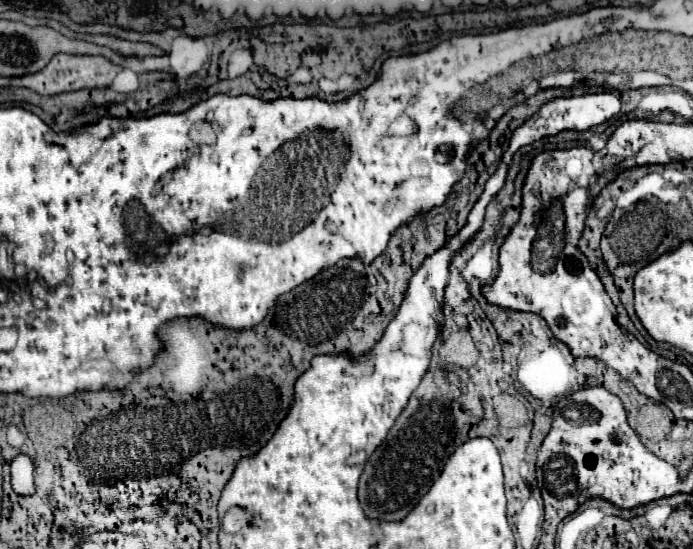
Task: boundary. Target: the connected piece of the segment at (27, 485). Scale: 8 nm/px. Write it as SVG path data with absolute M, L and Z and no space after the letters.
M16 455L12 461L12 487L18 495L34 493L34 461L28 455Z

